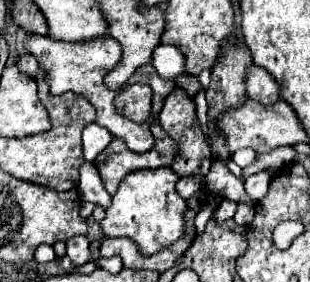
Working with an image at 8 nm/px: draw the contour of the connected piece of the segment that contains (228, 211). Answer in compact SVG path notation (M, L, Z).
M223 200L215 212L215 218L217 220L227 220L227 218L233 218L233 214L237 212L237 202L233 200Z

